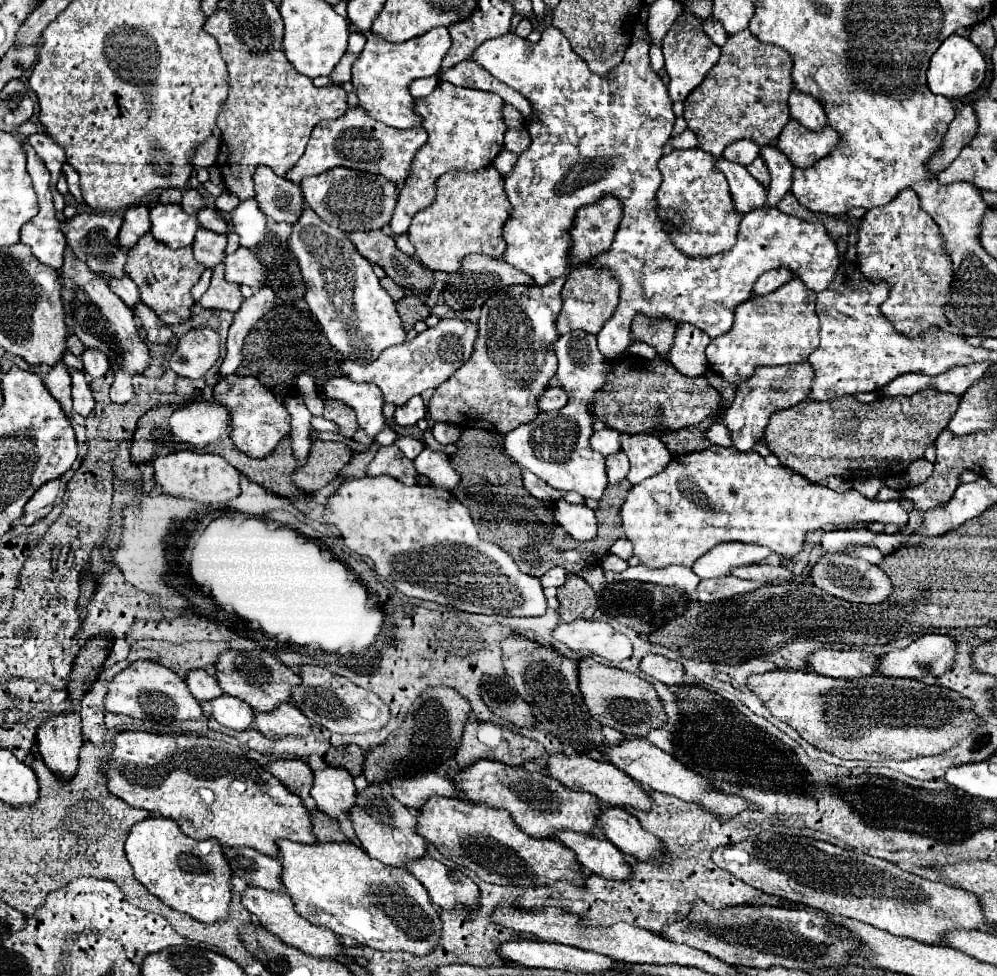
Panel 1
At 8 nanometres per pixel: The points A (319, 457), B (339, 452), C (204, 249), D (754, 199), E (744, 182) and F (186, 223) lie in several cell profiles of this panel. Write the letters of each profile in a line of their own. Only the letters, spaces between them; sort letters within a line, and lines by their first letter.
A B
C
D E
F

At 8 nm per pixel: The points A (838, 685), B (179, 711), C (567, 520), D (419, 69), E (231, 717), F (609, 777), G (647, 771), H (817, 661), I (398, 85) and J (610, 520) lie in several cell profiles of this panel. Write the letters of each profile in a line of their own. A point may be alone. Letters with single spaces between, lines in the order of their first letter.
A
B
C
D I
E
F
G
H
J

